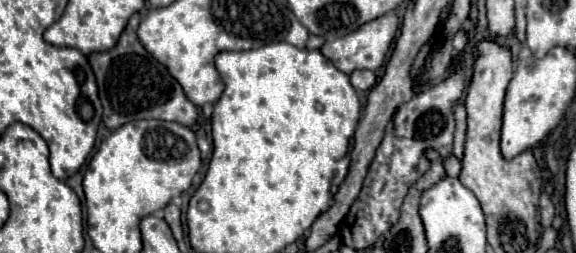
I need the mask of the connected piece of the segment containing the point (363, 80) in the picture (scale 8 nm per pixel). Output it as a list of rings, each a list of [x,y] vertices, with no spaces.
[[[354,70],[350,74],[350,82],[356,90],[370,90],[372,88],[372,70]]]

